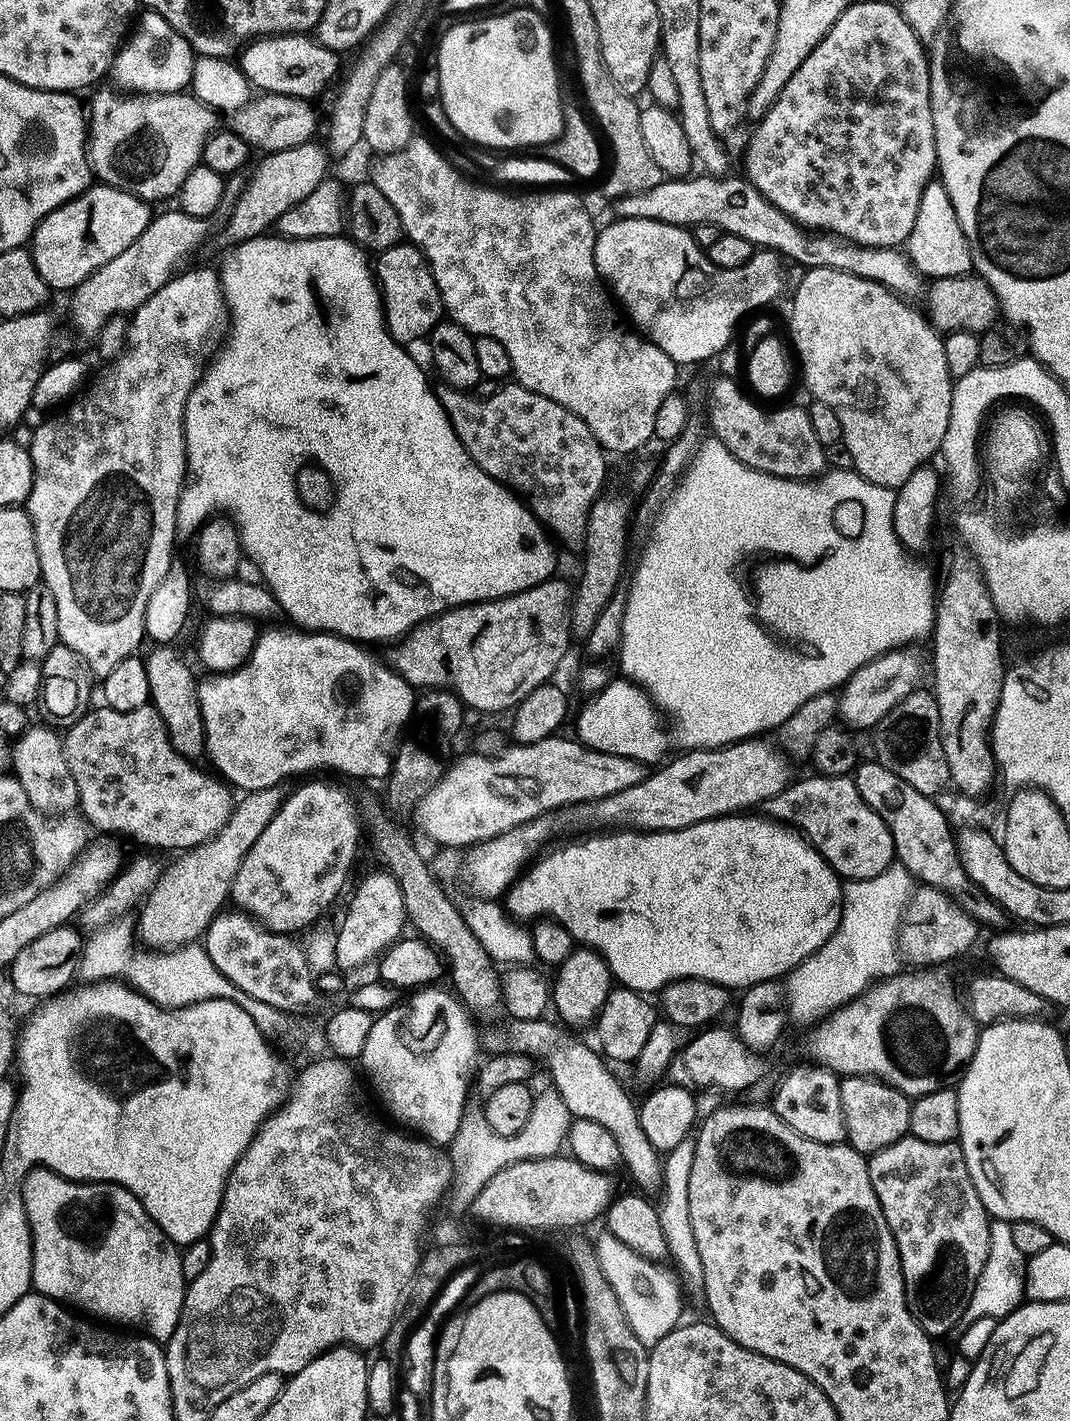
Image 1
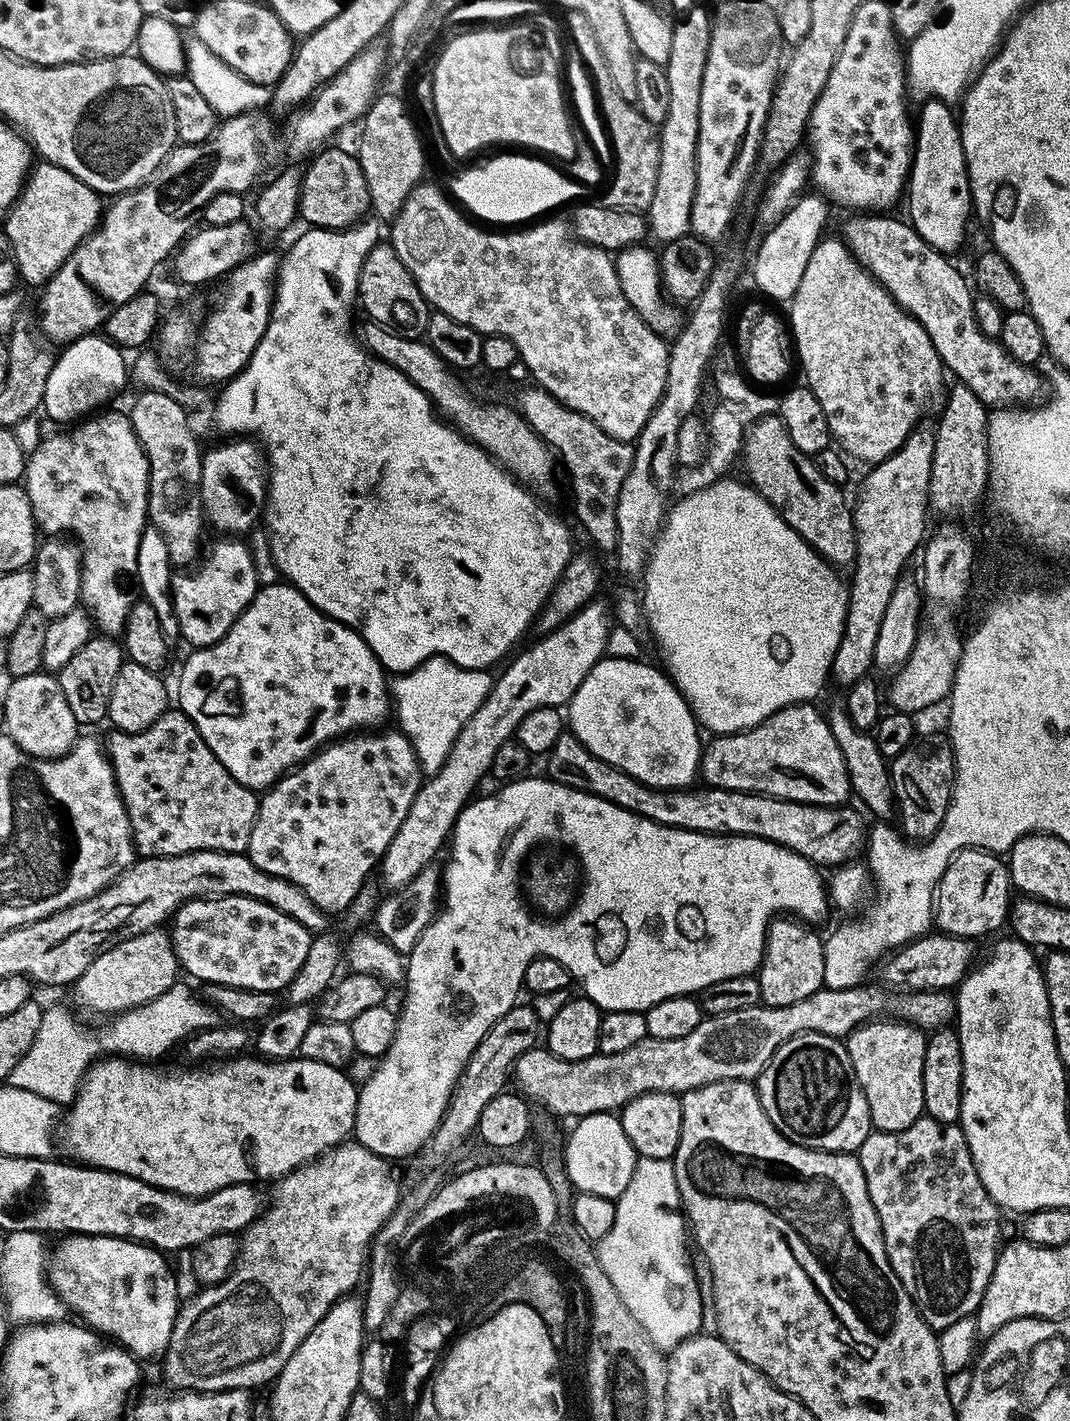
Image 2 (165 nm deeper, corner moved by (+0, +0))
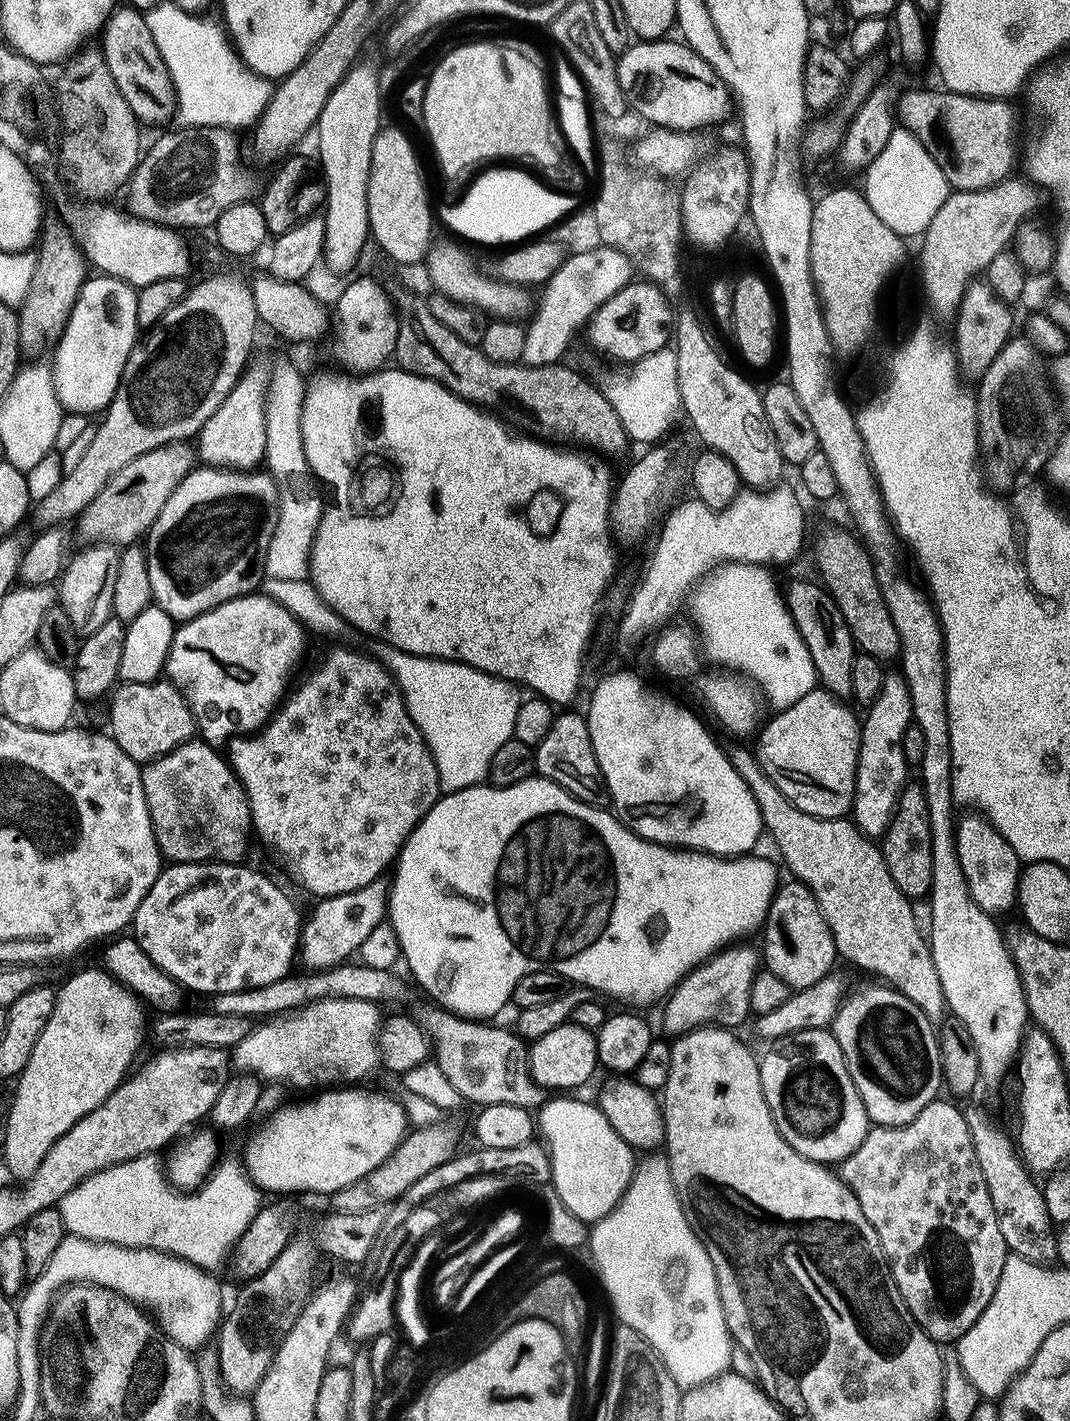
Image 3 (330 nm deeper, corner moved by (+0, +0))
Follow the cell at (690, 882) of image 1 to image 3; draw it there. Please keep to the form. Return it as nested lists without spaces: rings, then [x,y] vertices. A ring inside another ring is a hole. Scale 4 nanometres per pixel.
[[[529,778],[505,788],[477,786],[449,792],[441,795],[435,806],[425,814],[394,861],[396,877],[390,880],[387,919],[396,931],[403,963],[408,963],[413,978],[433,996],[431,999],[439,1007],[470,1020],[487,1021],[495,1017],[492,1016],[495,1012],[509,1007],[514,986],[518,986],[526,974],[543,968],[554,970],[573,985],[583,986],[601,997],[613,996],[616,1000],[633,1000],[636,1004],[652,1004],[655,1000],[660,1002],[683,980],[687,972],[694,971],[720,949],[748,938],[755,928],[757,931],[763,925],[778,887],[776,868],[766,857],[745,854],[729,858],[711,856],[709,852],[669,848],[666,844],[643,840],[611,811],[604,811],[608,810],[576,800],[552,780]]]

